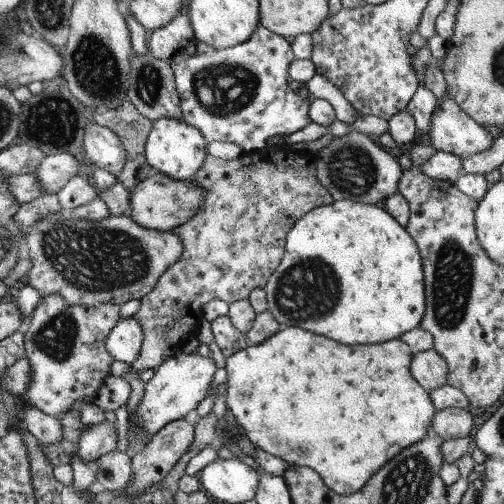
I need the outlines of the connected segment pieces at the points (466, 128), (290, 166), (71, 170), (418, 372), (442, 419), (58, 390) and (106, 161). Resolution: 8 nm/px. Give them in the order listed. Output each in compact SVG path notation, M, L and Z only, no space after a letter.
M448 92L445 100L437 104L431 124L431 132L424 141L436 151L460 158L488 150L495 140L486 127L479 126L453 102Z
M267 147L262 151L244 152L239 158L230 161L222 160L222 158L218 159L207 154L207 159L203 167L189 180L189 182L193 182L196 187L203 189L203 207L201 207L197 214L192 219L189 219L187 223L174 228L174 231L172 231L180 238L180 241L183 242L183 255L180 256L180 259L171 268L167 269L167 272L164 272L163 277L159 280L159 283L156 284L155 289L140 300L140 309L133 316L139 323L140 329L143 331L143 342L141 343L139 358L131 365L134 371L140 374L143 371L155 369L166 363L172 356L176 357L178 353L183 352L183 347L191 340L191 337L198 336L198 332L201 330L200 325L204 322L205 316L203 309L207 303L210 303L212 300L222 300L230 305L241 299L249 299L252 292L256 289L266 288L268 280L271 279L283 261L285 239L288 232L293 228L293 225L304 215L307 215L310 210L323 205L332 205L336 202L331 196L331 193L328 192L327 188L320 182L317 176L316 164L316 154L298 152L298 150L294 150L291 147Z
M72 154L48 155L39 165L36 174L41 188L46 192L58 193L75 175L78 175L78 161Z
M433 348L428 351L414 352L410 371L412 377L428 393L447 385L449 372L447 363Z
M453 407L436 411L431 426L438 436L448 441L470 436L474 420L468 410Z
M57 295L42 299L28 325L23 328L26 358L31 364L31 383L21 395L21 400L28 409L37 409L46 415L52 414L62 421L69 411L94 402L96 390L100 388L112 364L112 356L106 350L106 339L112 328L119 323L119 309L118 305L101 305L88 309L71 306Z
M95 122L86 126L84 152L90 164L97 165L116 178L121 174L127 158L127 152L118 136Z

